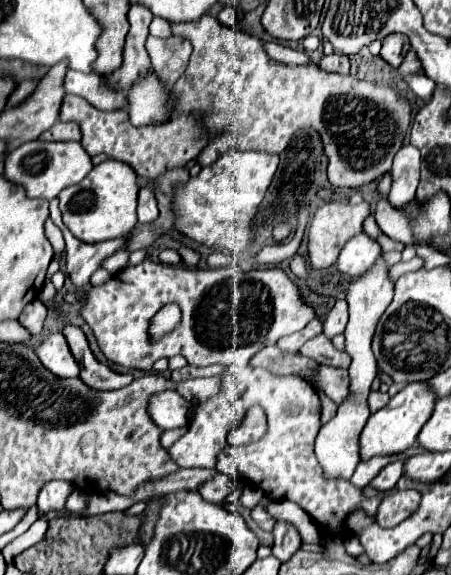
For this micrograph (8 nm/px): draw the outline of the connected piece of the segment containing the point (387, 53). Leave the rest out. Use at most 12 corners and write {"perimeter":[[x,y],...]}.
{"perimeter":[[390,34],[382,40],[380,58],[394,70],[402,64],[408,38]]}

